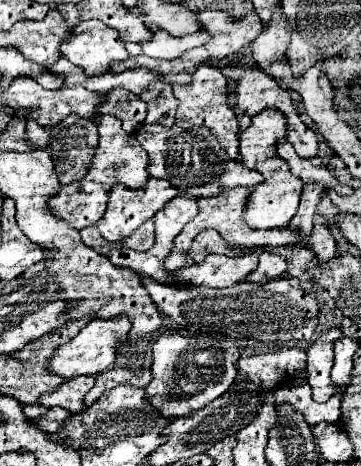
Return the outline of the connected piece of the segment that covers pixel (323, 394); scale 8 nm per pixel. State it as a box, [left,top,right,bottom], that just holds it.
[306,328,342,402]

